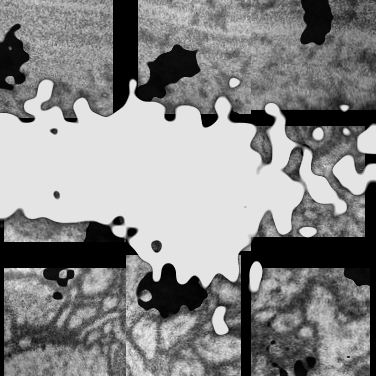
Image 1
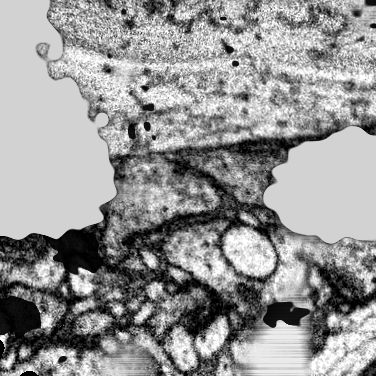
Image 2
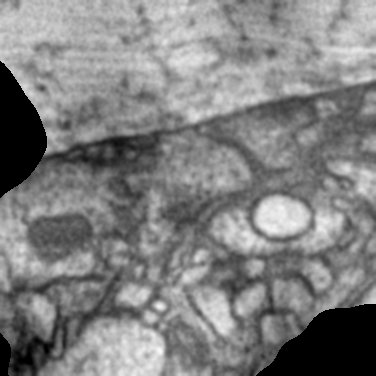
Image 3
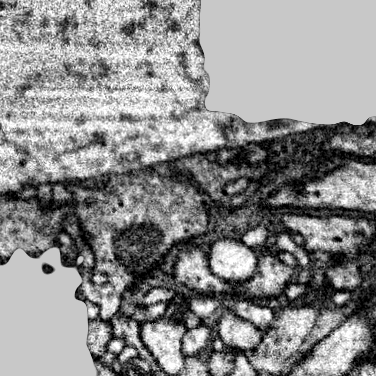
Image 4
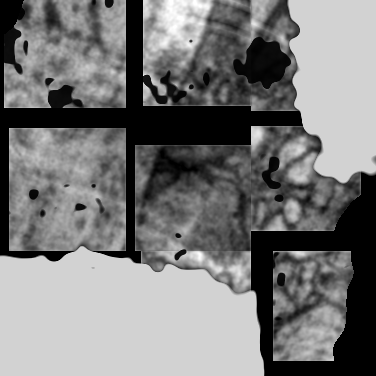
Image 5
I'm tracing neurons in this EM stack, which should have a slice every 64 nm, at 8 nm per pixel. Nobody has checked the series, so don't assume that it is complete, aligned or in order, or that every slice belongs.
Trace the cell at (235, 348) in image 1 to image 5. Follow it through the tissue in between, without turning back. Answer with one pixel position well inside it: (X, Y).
(301, 172)

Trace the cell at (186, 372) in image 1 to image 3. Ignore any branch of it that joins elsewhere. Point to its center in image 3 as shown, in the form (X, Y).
(273, 331)

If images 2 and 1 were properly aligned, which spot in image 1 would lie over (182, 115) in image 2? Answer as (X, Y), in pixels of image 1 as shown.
(212, 87)

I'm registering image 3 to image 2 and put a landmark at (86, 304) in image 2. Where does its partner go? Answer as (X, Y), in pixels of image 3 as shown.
(126, 281)

